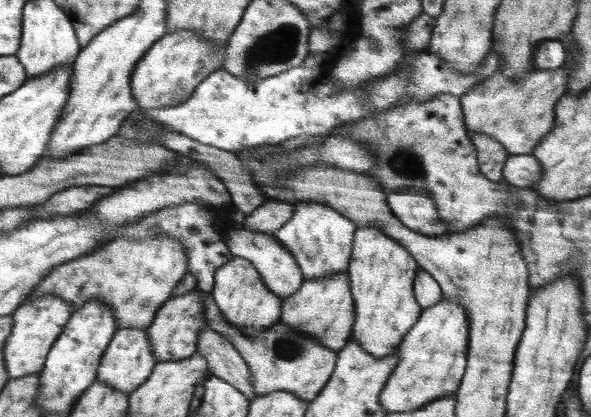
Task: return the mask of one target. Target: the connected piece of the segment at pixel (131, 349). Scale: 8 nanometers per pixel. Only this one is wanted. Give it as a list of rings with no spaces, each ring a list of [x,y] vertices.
[[[136,327],[122,328],[113,337],[113,341],[110,341],[105,355],[102,357],[101,365],[97,369],[97,379],[112,388],[132,394],[136,388],[141,387],[149,379],[156,365],[147,330]]]

